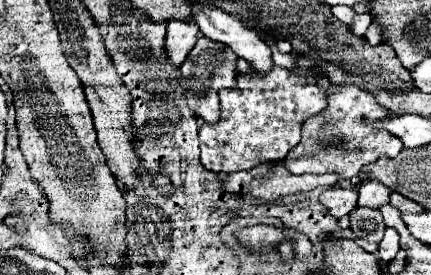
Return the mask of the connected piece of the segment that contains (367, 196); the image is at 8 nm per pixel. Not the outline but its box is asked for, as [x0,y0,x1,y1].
[359,180,391,208]

